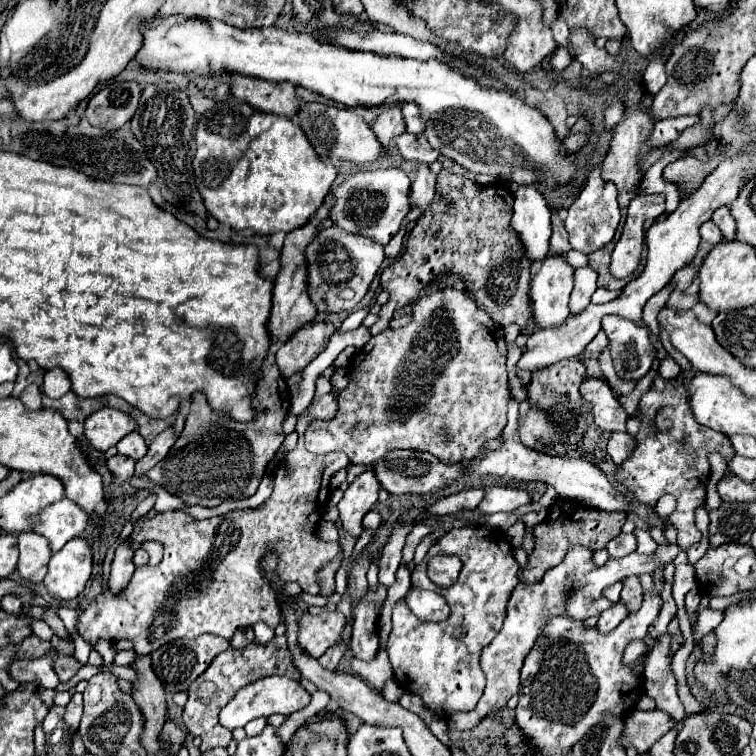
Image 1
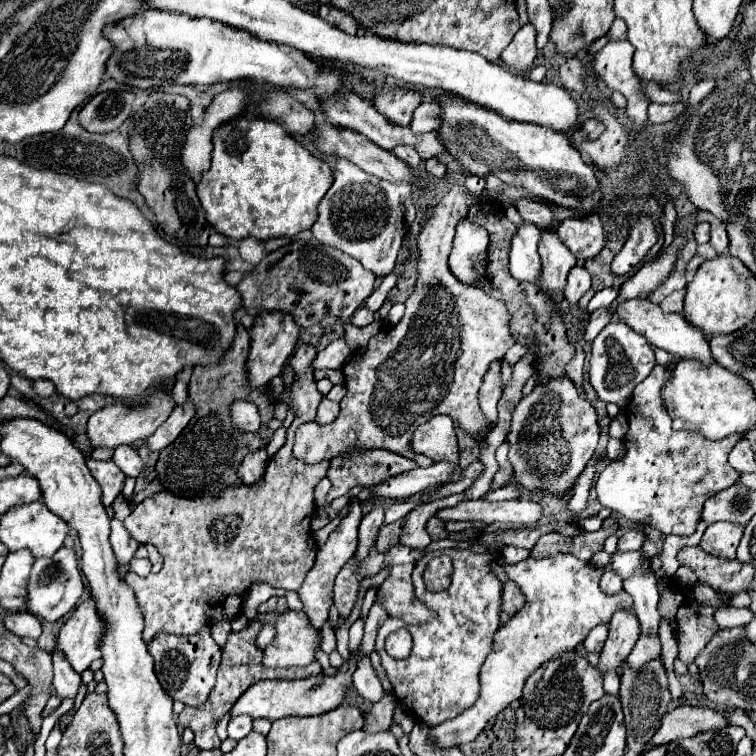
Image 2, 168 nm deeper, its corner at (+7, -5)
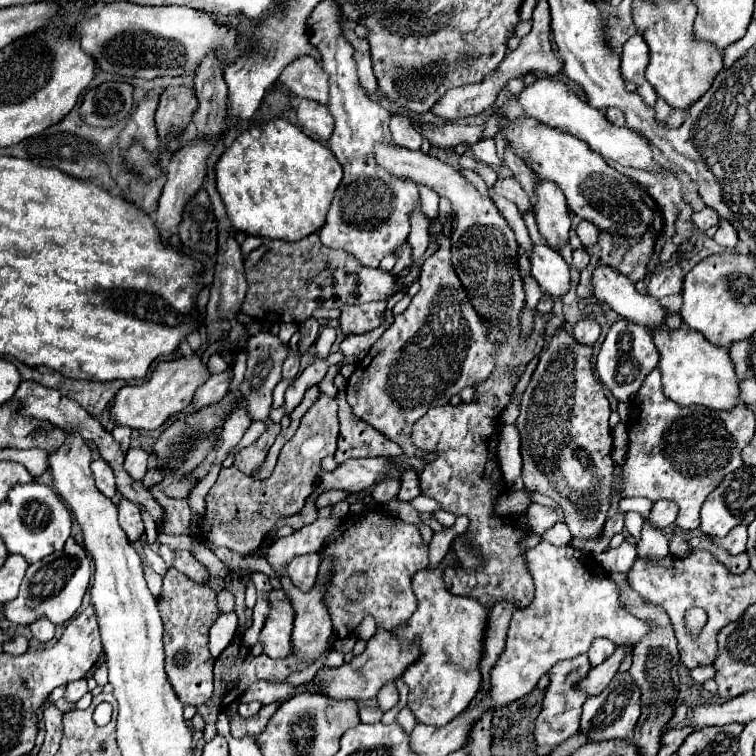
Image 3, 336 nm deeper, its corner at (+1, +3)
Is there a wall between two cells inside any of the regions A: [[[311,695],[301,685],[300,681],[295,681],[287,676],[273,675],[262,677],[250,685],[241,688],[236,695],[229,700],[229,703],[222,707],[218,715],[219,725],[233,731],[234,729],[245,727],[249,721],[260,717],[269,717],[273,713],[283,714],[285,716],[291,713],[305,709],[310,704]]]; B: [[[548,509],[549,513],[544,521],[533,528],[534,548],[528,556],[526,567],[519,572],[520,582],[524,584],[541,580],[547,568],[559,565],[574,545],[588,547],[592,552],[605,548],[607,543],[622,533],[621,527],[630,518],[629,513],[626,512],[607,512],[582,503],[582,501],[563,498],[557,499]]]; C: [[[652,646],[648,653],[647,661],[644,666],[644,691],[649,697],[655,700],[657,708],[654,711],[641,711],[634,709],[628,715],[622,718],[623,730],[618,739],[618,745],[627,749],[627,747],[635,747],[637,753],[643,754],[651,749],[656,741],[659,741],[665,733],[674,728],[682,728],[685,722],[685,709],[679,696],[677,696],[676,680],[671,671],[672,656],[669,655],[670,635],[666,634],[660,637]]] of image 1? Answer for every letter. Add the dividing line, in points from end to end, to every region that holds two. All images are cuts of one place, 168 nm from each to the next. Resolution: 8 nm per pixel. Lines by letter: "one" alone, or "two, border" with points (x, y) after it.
A: one
B: one
C: two, border (656, 709), (658, 708), (665, 712), (675, 723), (676, 727)

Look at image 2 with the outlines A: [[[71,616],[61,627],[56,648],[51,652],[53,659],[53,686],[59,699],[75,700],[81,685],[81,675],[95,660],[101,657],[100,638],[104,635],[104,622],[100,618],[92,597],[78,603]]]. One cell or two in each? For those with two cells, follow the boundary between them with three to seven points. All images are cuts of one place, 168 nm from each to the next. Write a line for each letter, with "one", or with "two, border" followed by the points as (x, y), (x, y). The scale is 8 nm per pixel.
A: two, border (55, 648), (71, 667), (81, 674)

